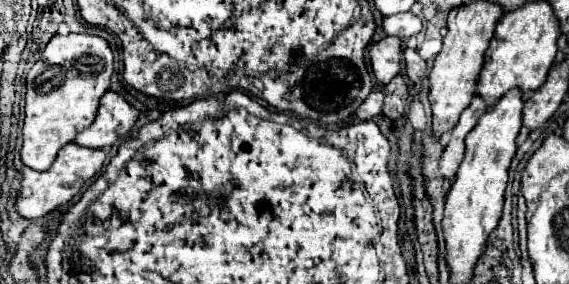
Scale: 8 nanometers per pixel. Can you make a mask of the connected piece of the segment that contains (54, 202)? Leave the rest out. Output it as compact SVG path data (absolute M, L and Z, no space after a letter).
M70 142L68 146L64 146L54 164L44 170L44 172L36 172L32 168L22 168L22 182L20 182L20 192L16 196L16 212L22 216L22 218L28 218L28 220L34 220L34 218L42 218L46 214L50 214L54 208L70 202L78 192L80 188L84 186L86 180L90 180L92 176L96 176L104 164L104 150L88 150L88 148L82 148L82 146L76 146L74 142Z

